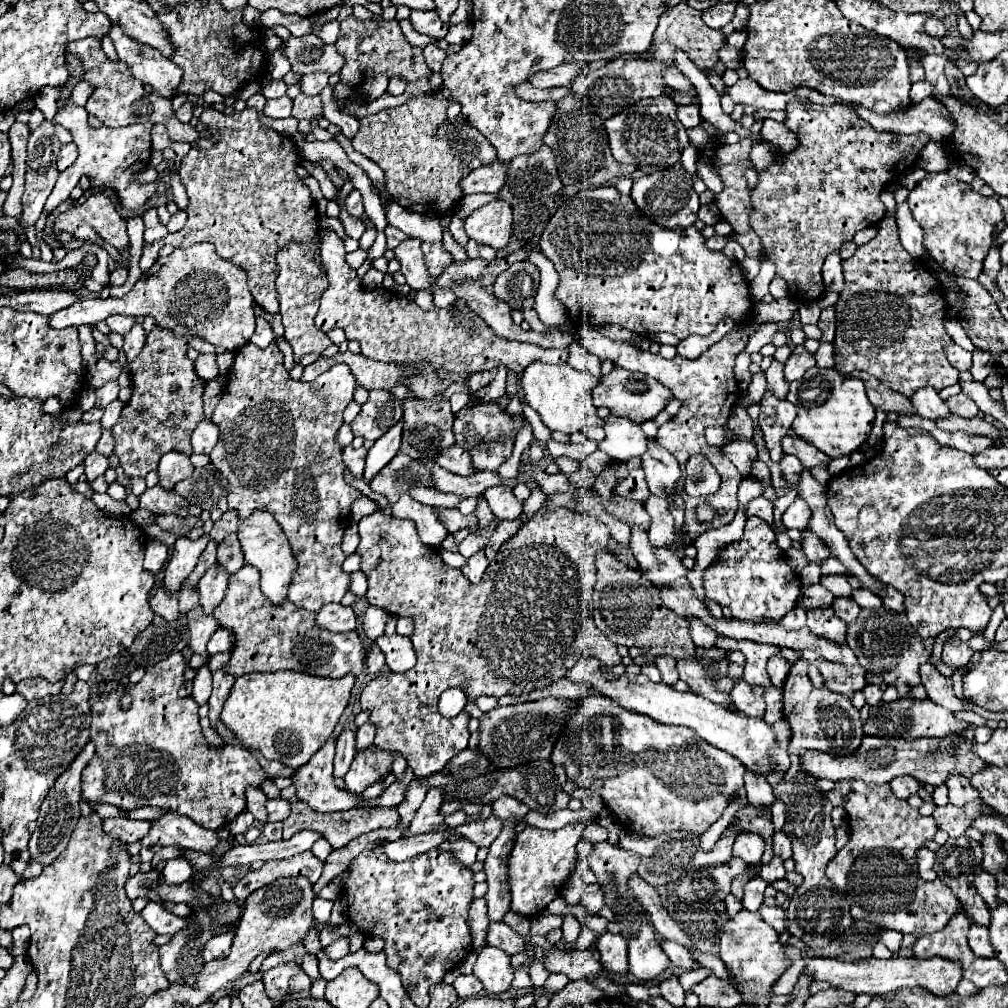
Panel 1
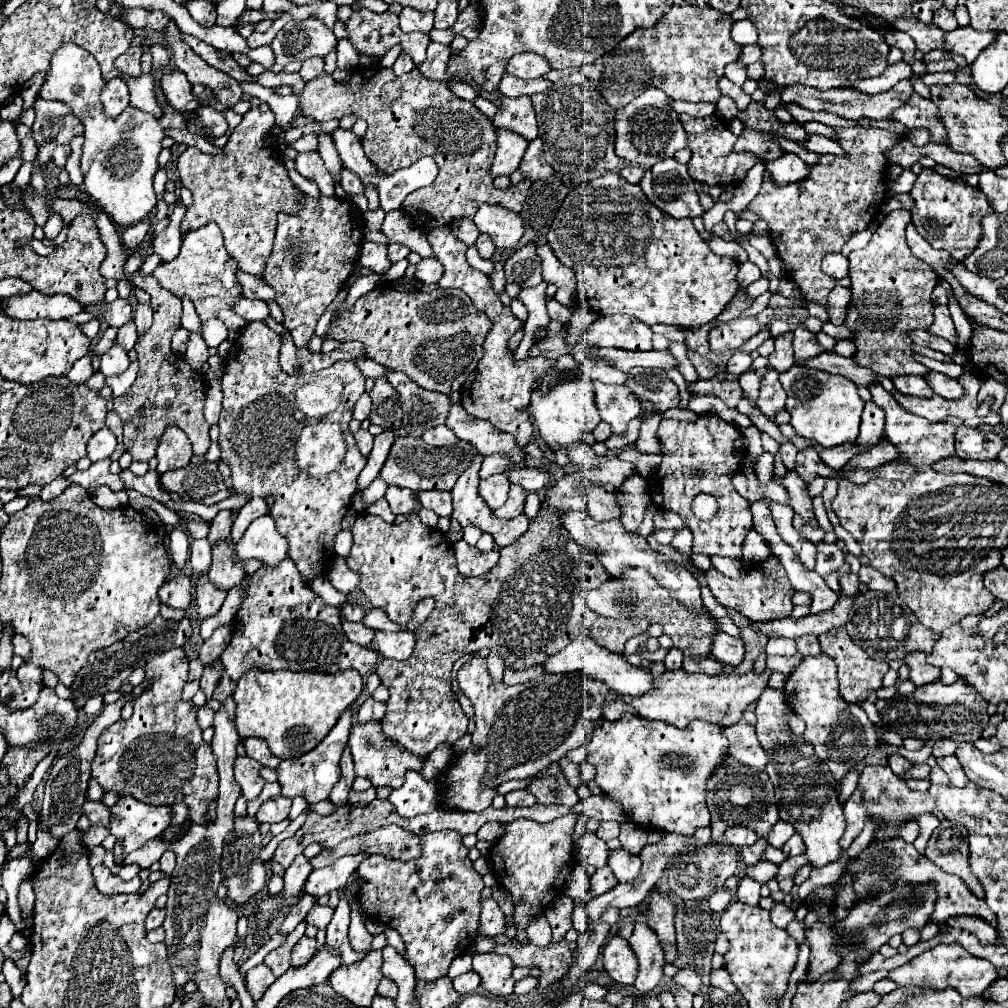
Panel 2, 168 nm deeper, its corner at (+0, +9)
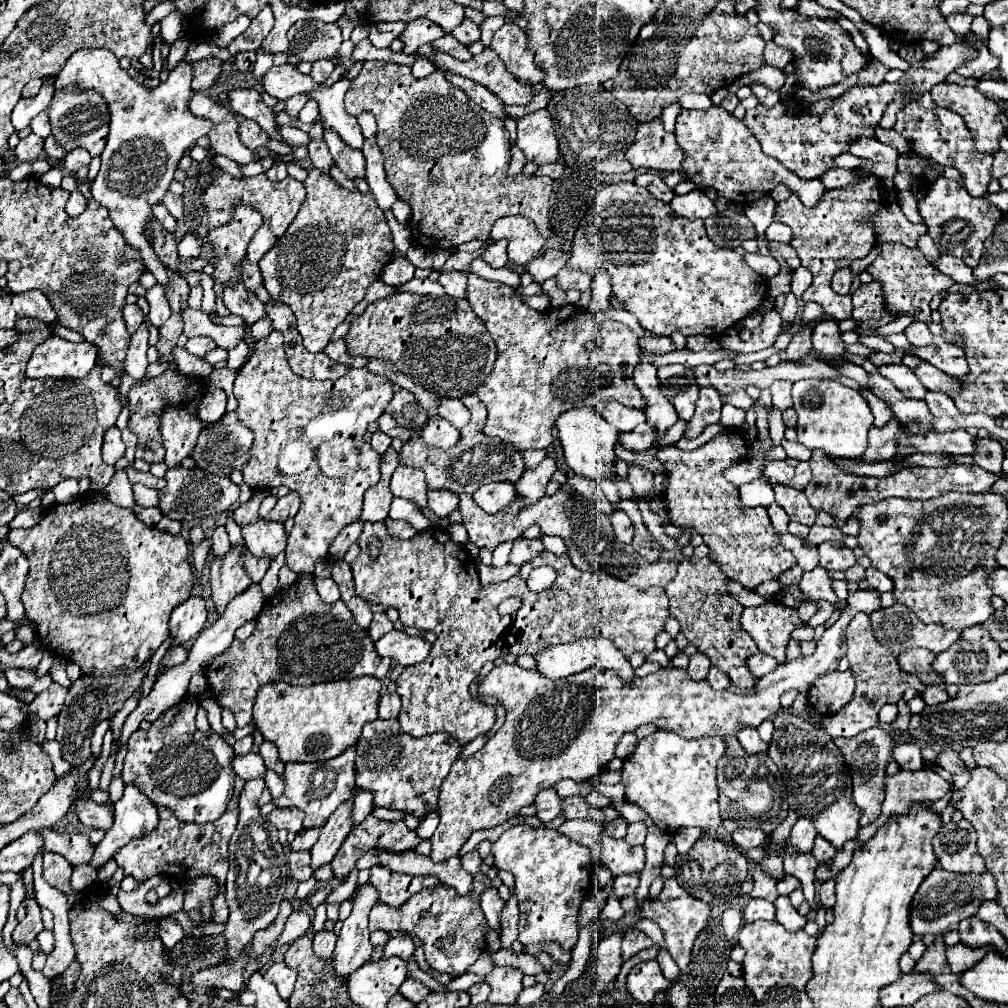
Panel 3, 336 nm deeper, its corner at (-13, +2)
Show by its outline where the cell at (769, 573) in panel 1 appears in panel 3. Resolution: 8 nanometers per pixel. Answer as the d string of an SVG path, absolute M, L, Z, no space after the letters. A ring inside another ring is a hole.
M774 600L756 608L744 608L742 612L742 628L752 636L758 650L774 656L778 664L786 664L790 634L800 626L798 612Z

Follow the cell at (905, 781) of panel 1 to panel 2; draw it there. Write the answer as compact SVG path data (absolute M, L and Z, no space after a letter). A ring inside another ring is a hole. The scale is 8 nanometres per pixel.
M891 755L889 757L889 767L893 769L893 773L897 773L899 777L905 773L905 771L909 771L913 765L905 759L905 757L901 757L901 755Z

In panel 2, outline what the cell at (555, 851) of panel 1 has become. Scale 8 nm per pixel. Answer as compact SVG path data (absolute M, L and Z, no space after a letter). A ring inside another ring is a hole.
M569 813L553 823L537 823L531 819L517 819L505 825L503 837L495 843L491 851L493 875L499 885L511 895L515 905L515 923L527 929L529 921L541 915L547 905L563 891L565 877L571 873L573 865L573 843L571 835L575 831L579 815Z

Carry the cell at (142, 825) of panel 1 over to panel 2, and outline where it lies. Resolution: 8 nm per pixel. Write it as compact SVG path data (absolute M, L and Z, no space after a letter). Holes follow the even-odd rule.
M85 801L83 815L87 815L91 819L91 823L101 825L101 827L107 827L109 821L113 821L111 809L107 805L103 805L101 801Z

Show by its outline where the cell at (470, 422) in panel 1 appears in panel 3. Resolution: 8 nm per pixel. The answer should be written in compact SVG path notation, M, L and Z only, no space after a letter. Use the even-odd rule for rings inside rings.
M518 538L518 540L514 540L514 548L512 548L512 554L510 554L510 564L522 566L542 552L544 552L544 544L542 544L540 538L536 538L536 540Z

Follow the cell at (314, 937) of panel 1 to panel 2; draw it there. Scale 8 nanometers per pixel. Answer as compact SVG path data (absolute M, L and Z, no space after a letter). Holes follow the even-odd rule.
M313 905L313 907L311 907L311 911L307 913L305 921L307 921L309 925L317 927L317 929L325 929L325 927L329 925L329 921L331 921L333 913L335 913L335 909L333 909L333 907L329 907L329 905L325 905L325 907L323 907L323 905Z

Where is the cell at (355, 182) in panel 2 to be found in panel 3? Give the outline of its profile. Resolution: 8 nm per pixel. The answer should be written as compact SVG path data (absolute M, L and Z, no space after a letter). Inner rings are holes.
M326 128L324 130L324 140L332 152L332 158L334 162L338 164L338 168L348 176L348 178L364 178L364 154L362 150L354 150L350 146L346 146L340 136L332 130L332 128Z

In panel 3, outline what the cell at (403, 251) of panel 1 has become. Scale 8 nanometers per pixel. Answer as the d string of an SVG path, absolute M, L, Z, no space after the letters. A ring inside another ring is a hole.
M444 272L444 274L440 274L438 282L444 286L448 296L468 298L466 296L466 280L468 280L468 276L462 272Z

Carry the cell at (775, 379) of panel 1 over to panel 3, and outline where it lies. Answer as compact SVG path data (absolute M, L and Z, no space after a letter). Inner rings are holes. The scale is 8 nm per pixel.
M802 326L802 328L792 336L792 342L788 344L784 356L790 358L790 360L798 360L800 356L808 354L810 348L812 348L810 336L812 336L812 328L810 328L810 326Z

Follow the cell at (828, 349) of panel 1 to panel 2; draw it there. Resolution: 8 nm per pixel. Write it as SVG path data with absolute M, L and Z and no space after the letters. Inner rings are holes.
M839 339L839 341L835 343L835 347L833 347L833 353L837 353L837 355L845 355L845 357L855 355L853 351L855 351L855 345L853 345L851 339Z

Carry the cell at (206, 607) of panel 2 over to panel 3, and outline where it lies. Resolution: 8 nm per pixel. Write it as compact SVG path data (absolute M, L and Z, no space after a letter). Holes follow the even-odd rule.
M232 546L224 558L214 558L210 564L210 584L212 584L212 600L216 612L222 614L228 602L244 592L252 580L242 564L244 546Z

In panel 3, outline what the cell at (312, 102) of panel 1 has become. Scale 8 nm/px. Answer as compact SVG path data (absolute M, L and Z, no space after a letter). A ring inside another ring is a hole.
M372 60L372 62L364 62L358 78L354 78L352 82L352 88L346 92L346 112L348 114L360 114L362 110L366 112L372 112L376 116L376 122L378 122L378 132L376 132L376 140L378 140L378 146L384 154L384 168L386 168L386 178L388 182L392 184L392 188L396 190L398 198L406 200L410 206L412 206L412 218L410 218L410 230L412 230L412 238L424 246L424 248L444 248L444 250L454 250L458 248L462 242L468 242L472 238L478 238L478 236L488 236L490 234L490 228L492 224L502 218L502 216L510 216L510 214L518 214L518 216L526 216L530 218L540 234L544 238L550 236L550 222L548 222L548 200L550 200L550 194L552 194L552 180L548 176L526 176L526 174L518 174L518 176L508 176L506 170L508 170L508 164L510 164L510 136L508 136L508 130L504 128L504 122L496 116L490 116L488 112L484 112L482 108L478 108L478 104L474 104L460 88L452 86L444 74L440 70L434 70L430 76L418 80L412 76L412 68L410 66L404 66L404 64L394 64L394 62L382 62L382 60Z

